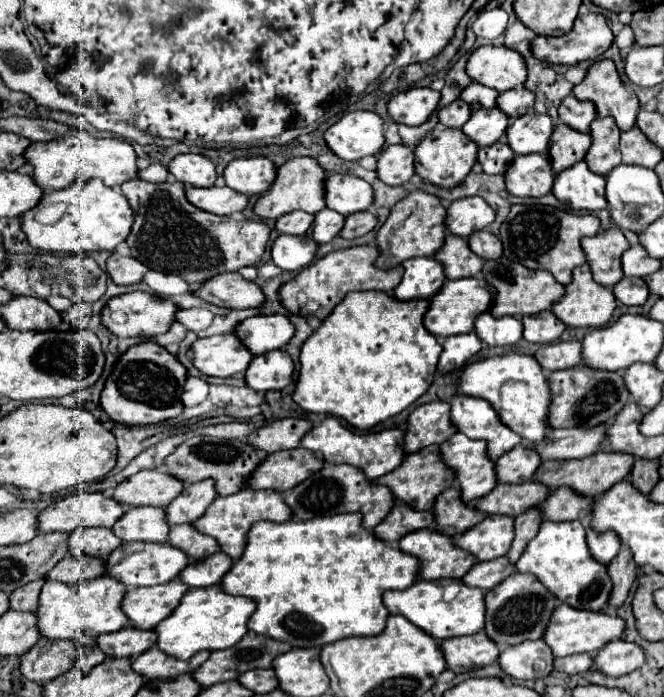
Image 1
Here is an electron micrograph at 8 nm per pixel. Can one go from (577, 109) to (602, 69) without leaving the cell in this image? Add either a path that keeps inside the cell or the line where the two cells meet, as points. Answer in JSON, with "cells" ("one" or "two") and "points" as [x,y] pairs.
{"cells":"two","points":[[572,95],[575,95],[579,100],[588,100],[593,102],[593,104],[595,104],[598,117]]}

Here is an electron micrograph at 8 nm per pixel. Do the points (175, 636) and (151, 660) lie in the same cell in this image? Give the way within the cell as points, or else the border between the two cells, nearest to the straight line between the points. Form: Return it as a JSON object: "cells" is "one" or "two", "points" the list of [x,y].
{"cells":"two","points":[[156,645],[158,651],[164,652],[164,655],[182,661],[190,660],[194,655],[198,655],[202,651],[209,651],[210,653]]}

